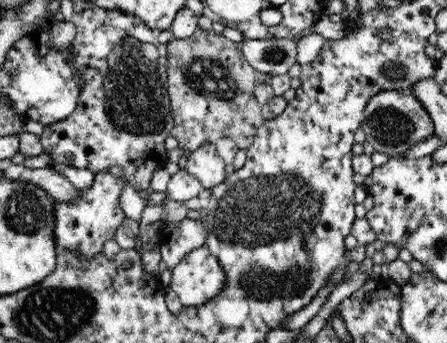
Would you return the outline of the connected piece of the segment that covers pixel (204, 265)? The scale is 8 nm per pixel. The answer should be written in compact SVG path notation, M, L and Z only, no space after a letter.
M204 245L189 251L171 269L169 286L184 307L197 307L224 291L226 272Z

